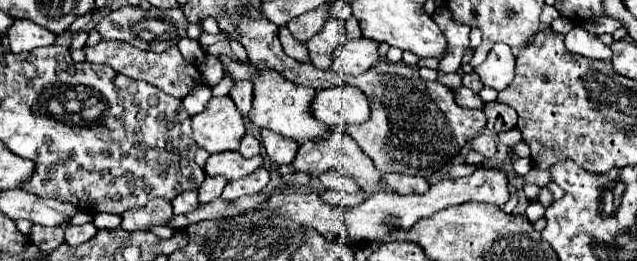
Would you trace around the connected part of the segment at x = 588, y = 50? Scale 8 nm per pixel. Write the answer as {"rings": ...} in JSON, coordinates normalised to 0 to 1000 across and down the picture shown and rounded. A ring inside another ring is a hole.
{"rings":[[[904,96],[895,126],[889,126],[889,172],[892,172],[892,188],[898,188],[917,218],[926,218],[926,226],[951,226],[951,234],[961,226],[958,180],[951,180],[936,134],[923,126],[911,96]]]}

